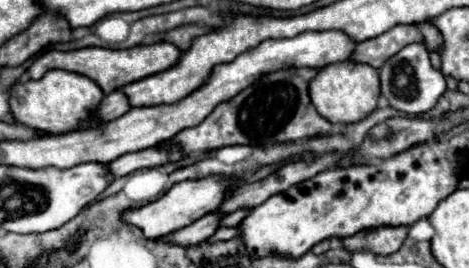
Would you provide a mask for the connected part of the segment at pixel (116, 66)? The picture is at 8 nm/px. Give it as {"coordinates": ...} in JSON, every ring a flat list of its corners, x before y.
{"coordinates":[[157,42,151,46,135,46,135,48,127,48,127,50,109,50,109,48,81,48,81,50,69,50,69,52,61,52,61,50,47,50,45,54,41,54,29,68,29,78,37,80,41,78,47,70,53,68,63,68,63,70,71,70,77,74,83,74,87,78,91,78,93,82,99,84,99,88,109,94,113,90,123,88,125,84,131,84,135,80,141,80,145,76,153,76,157,72,163,72,167,68,171,68,173,64,177,64,177,60,181,58,181,50,175,44,169,42]]}

